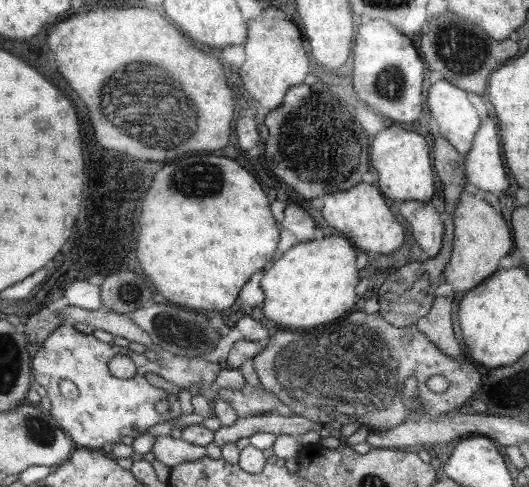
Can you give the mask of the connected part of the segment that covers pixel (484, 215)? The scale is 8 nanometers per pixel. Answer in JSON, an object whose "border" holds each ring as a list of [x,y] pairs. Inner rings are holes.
{"border":[[[463,191],[457,208],[453,213],[454,218],[454,239],[451,259],[449,259],[445,269],[443,269],[443,281],[453,285],[452,293],[466,291],[466,293],[477,287],[479,284],[490,278],[493,273],[497,273],[499,261],[511,251],[513,241],[511,241],[511,231],[493,206],[477,195]]]}

